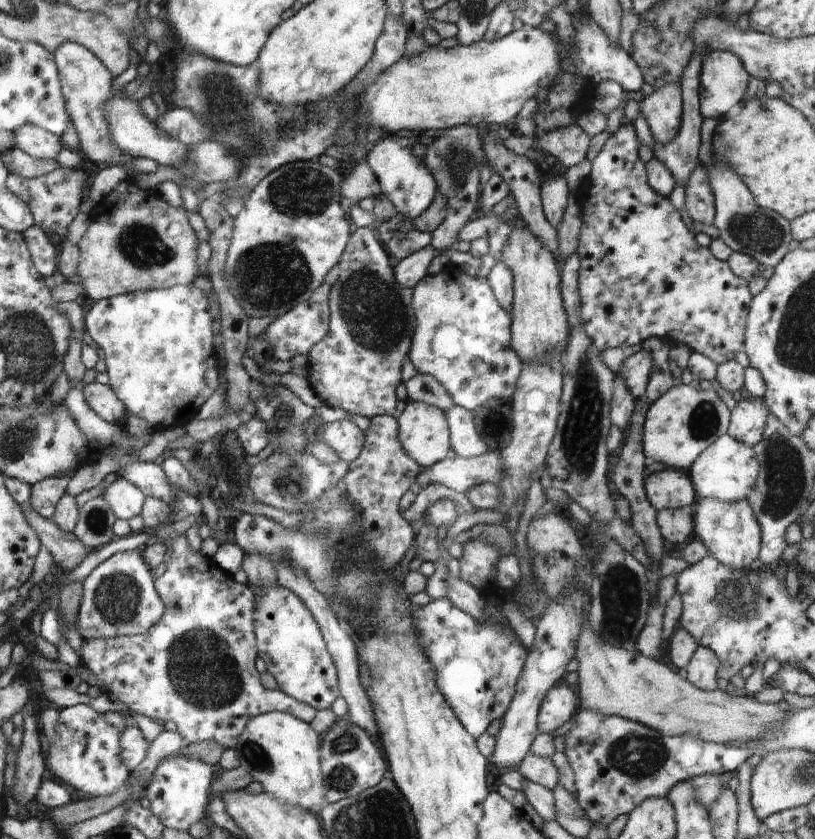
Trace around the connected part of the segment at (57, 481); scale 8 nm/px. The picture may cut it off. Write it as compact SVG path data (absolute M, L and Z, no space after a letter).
M66 474L60 478L46 478L31 485L31 503L45 519L52 518L58 498L66 492L70 478L70 474Z

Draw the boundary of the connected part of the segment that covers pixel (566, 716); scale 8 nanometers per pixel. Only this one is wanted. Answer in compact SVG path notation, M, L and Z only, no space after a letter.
M552 686L546 693L537 716L540 733L551 733L573 718L578 707L578 696L566 686Z

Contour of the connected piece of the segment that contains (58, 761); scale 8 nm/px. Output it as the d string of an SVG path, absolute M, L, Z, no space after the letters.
M86 704L63 707L56 722L58 740L50 745L46 758L47 773L58 776L85 796L110 796L116 794L130 776L130 771L120 760L120 736L122 731L108 724L102 713L94 712Z

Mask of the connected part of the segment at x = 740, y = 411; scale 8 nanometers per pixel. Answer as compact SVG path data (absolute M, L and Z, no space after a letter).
M737 396L734 408L729 411L727 433L749 447L756 446L762 440L768 420L769 409L763 398L748 399Z

